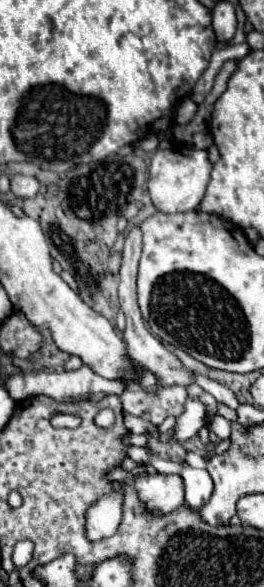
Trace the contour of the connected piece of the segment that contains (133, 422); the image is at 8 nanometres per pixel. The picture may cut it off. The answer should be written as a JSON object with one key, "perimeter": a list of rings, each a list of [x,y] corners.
{"perimeter":[[[124,412],[124,425],[133,434],[157,431],[157,427],[150,421],[144,420],[141,417],[132,416],[126,412]]]}

